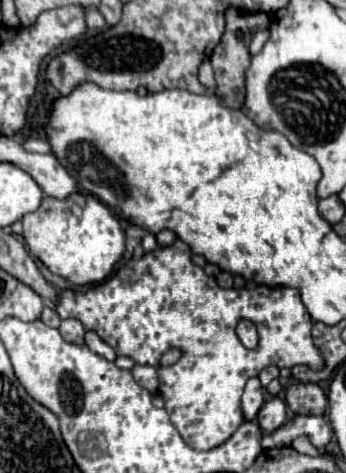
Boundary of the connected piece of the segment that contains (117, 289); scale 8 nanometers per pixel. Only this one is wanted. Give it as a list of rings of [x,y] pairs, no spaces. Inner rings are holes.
[[[177,239],[169,247],[157,247],[155,251],[145,253],[139,261],[131,259],[99,287],[91,287],[85,293],[63,291],[57,313],[61,319],[75,317],[85,325],[85,329],[95,329],[97,335],[107,345],[111,345],[117,355],[127,355],[135,363],[157,367],[161,381],[159,393],[165,399],[165,411],[169,413],[171,423],[177,427],[183,441],[197,451],[209,451],[213,447],[219,447],[237,431],[237,427],[243,423],[243,387],[247,379],[259,375],[259,371],[267,365],[307,365],[311,369],[323,369],[323,357],[311,341],[313,321],[297,289],[267,285],[257,285],[255,289],[223,289],[217,285],[215,279],[209,279],[205,271],[191,261],[191,249],[181,239]],[[239,319],[249,319],[253,325],[257,325],[257,349],[247,349],[239,341],[235,333]],[[171,347],[181,349],[183,355],[175,365],[163,369],[159,365],[159,359]]]

